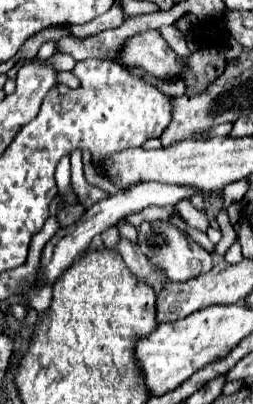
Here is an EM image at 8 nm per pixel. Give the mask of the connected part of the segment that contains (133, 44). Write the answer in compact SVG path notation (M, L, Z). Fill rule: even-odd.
M147 30L127 38L119 54L115 56L119 64L141 68L155 78L173 78L181 72L181 62L169 48L159 30Z

